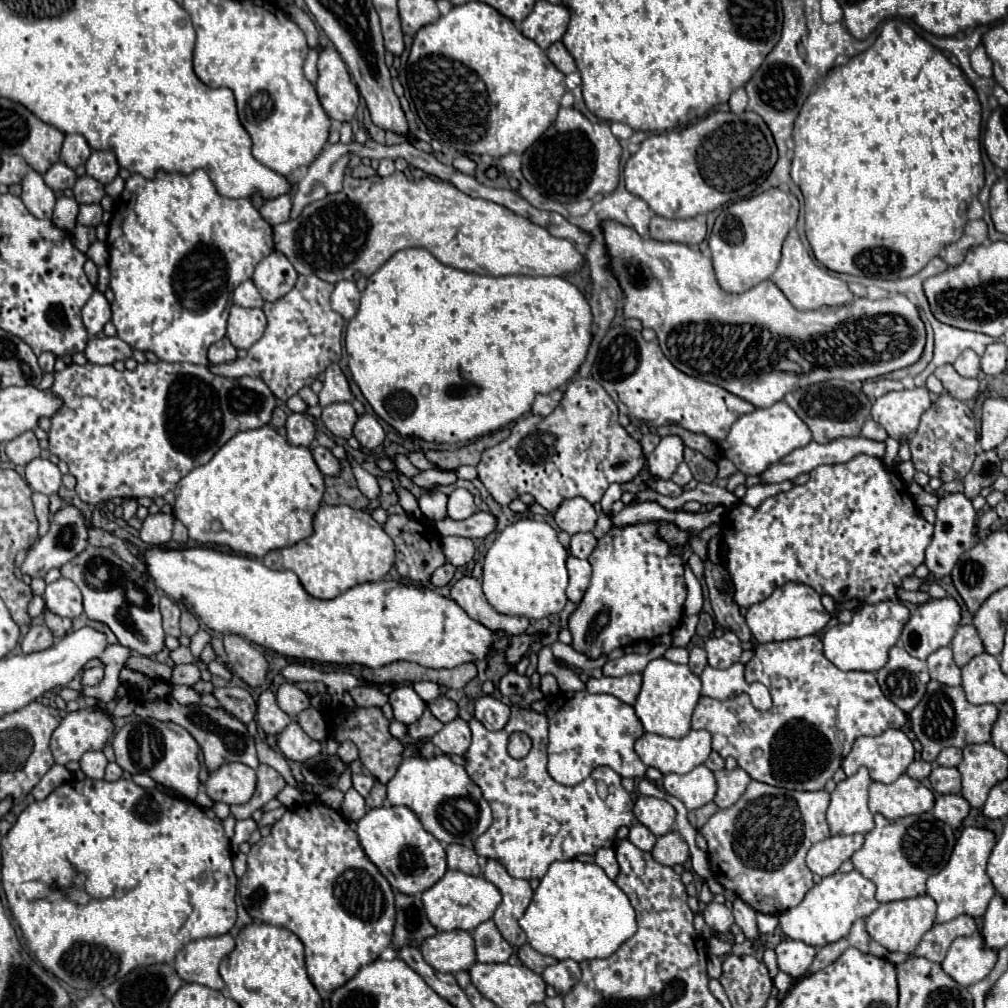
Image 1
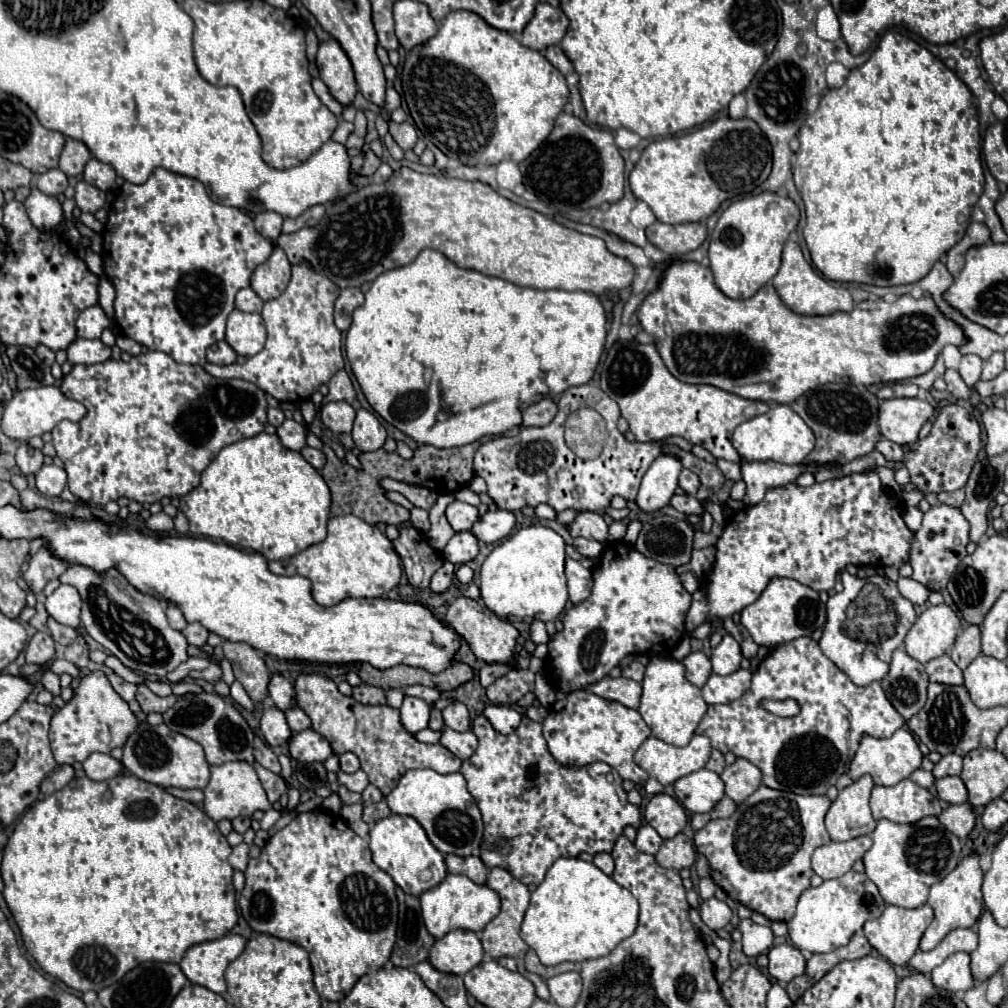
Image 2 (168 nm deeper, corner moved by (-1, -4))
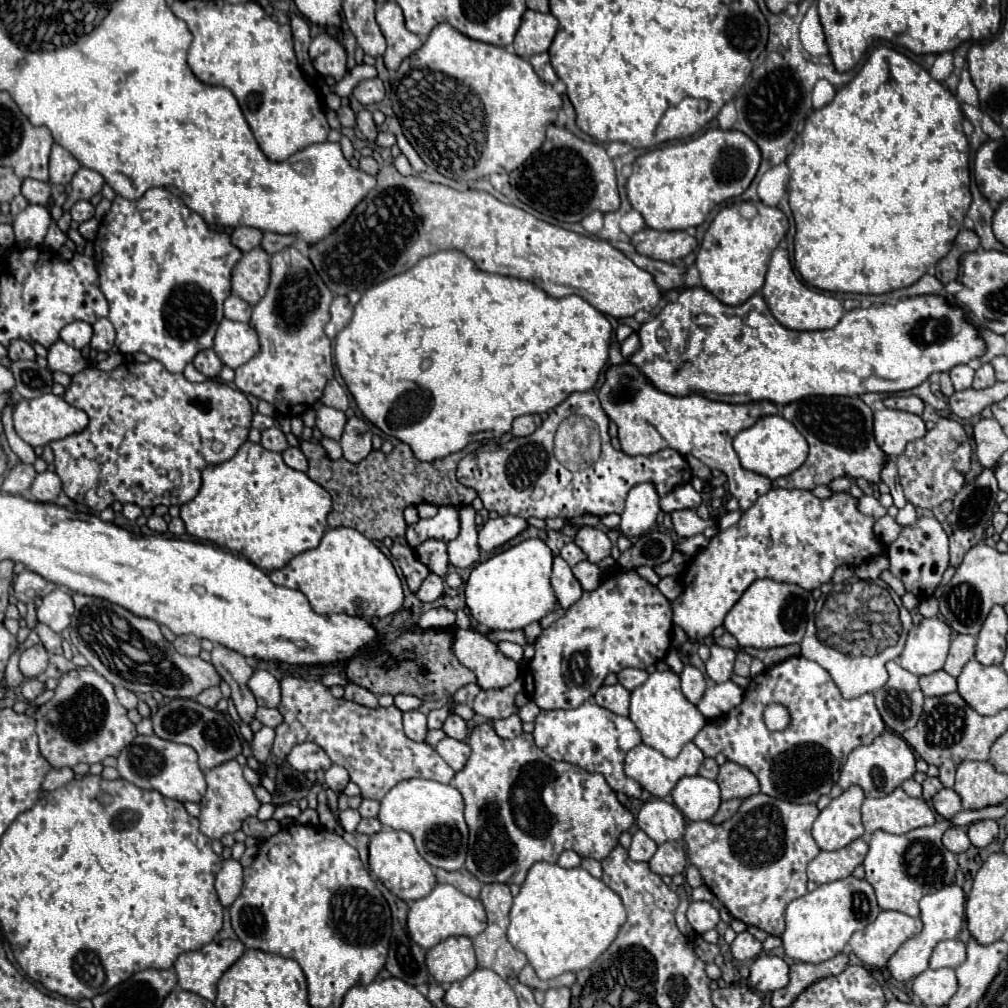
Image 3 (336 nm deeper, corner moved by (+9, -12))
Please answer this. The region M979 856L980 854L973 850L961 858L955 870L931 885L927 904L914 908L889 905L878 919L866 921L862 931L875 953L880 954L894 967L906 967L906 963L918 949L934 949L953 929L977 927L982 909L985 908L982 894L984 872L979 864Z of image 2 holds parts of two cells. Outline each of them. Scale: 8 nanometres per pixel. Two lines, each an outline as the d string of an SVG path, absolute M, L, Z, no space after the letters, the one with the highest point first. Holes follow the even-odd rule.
M973 850L972 853L961 858L955 870L947 874L941 881L931 885L927 904L933 909L934 918L921 938L919 949L922 951L934 949L953 929L977 927L982 909L985 908L982 894L984 872L979 864L979 856L980 854Z
M929 904L921 905L921 907L905 908L895 905L886 906L883 914L878 919L866 921L863 930L865 937L869 940L869 944L873 946L875 953L880 954L892 966L906 967L909 959L915 955L921 944L921 938L933 922L934 912Z

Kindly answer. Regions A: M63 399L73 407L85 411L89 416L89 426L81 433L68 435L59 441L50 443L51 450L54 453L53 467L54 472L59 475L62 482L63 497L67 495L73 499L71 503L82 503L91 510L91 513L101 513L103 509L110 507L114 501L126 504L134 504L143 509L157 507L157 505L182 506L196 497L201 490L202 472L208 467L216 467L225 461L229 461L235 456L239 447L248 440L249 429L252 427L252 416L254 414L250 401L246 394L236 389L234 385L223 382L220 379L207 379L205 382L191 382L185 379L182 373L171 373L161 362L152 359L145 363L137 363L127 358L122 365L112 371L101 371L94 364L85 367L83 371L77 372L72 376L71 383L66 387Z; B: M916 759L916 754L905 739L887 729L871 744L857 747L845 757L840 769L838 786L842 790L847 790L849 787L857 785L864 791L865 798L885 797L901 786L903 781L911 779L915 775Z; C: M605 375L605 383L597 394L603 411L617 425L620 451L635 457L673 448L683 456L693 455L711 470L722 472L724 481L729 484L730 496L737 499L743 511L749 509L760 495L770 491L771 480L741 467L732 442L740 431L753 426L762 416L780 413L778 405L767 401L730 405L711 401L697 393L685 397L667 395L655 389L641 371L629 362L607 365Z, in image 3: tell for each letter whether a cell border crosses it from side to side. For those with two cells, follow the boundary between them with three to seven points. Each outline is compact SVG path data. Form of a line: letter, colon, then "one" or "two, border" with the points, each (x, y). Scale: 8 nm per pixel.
A: one
B: one
C: one

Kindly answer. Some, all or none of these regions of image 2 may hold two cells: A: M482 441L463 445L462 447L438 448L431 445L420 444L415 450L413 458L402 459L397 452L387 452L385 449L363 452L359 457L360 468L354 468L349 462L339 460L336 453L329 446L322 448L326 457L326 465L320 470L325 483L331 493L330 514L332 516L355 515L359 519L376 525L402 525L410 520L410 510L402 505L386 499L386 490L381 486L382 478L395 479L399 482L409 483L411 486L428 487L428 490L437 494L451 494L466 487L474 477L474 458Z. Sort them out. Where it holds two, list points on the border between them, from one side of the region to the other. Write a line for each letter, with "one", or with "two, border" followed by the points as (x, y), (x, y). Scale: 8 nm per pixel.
A: one

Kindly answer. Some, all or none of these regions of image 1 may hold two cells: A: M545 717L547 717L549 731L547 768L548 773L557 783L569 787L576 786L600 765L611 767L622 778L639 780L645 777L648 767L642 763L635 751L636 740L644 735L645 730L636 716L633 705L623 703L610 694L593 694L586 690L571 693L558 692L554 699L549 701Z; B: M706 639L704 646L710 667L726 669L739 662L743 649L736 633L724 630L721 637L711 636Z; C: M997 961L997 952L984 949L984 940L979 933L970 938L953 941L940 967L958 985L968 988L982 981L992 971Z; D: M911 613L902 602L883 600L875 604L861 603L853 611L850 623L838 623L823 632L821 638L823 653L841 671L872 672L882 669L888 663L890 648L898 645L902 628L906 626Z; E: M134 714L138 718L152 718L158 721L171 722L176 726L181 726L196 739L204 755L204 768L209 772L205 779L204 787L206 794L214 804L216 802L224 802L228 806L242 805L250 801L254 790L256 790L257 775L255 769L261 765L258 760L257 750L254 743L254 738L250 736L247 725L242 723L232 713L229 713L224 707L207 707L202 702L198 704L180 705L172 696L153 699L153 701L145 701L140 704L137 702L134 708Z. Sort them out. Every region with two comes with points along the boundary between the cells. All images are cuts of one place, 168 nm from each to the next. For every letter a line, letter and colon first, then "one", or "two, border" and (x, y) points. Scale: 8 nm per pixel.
A: one
B: one
C: one
D: one
E: two, border (254, 770), (243, 762), (232, 761), (223, 763), (209, 772)

